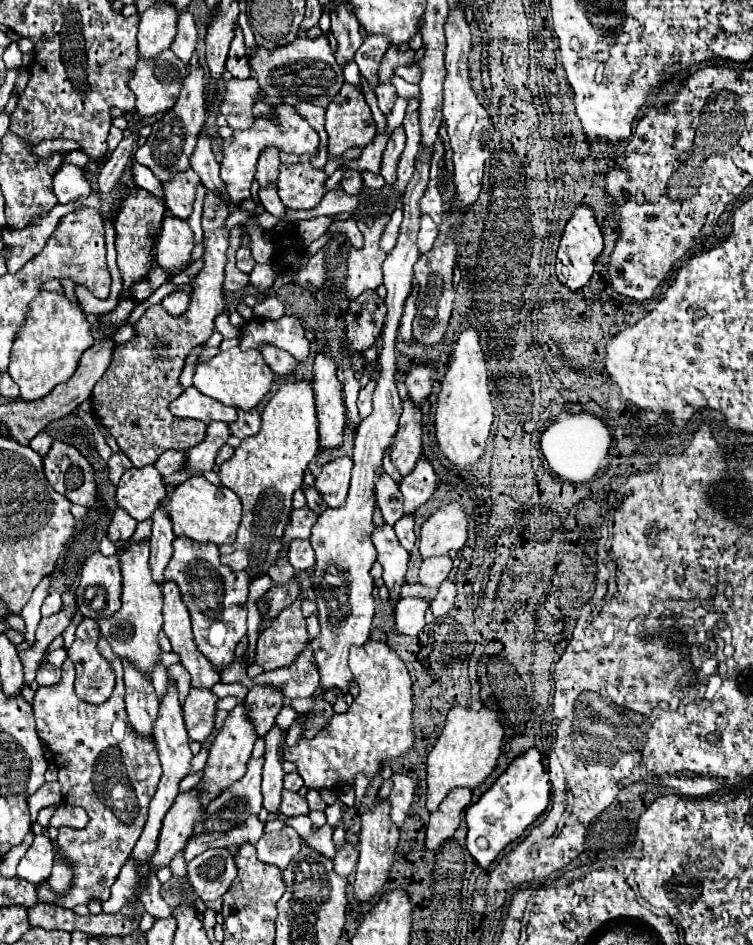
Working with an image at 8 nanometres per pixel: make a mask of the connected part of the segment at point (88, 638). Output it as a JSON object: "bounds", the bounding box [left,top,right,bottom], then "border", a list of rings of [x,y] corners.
{"bounds":[67,619,115,703],"border":[[[85,619],[77,627],[75,637],[77,639],[67,651],[69,659],[75,663],[77,669],[75,693],[87,703],[103,703],[115,687],[115,673],[111,663],[97,651],[97,621]]]}

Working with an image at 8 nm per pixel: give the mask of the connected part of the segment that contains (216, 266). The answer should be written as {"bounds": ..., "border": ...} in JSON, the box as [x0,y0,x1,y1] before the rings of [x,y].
{"bounds":[91,191,229,467],"border":[[[207,191],[205,205],[203,205],[203,245],[205,245],[205,255],[203,255],[203,269],[199,271],[197,279],[193,281],[193,293],[191,293],[191,303],[189,309],[173,317],[169,315],[161,305],[149,307],[143,317],[135,323],[135,337],[123,345],[115,345],[111,365],[105,371],[105,375],[97,381],[93,393],[91,393],[91,405],[93,405],[93,415],[99,419],[99,423],[109,429],[109,433],[115,437],[119,443],[121,451],[131,459],[133,467],[145,467],[149,463],[155,463],[161,453],[167,449],[177,449],[185,451],[195,445],[199,445],[205,439],[207,425],[203,421],[189,421],[189,419],[179,419],[169,411],[169,403],[177,399],[185,389],[179,383],[179,375],[185,367],[185,359],[189,357],[191,349],[201,347],[207,343],[211,333],[215,331],[215,317],[219,317],[225,311],[225,295],[223,295],[223,281],[225,281],[225,263],[227,263],[227,247],[229,247],[229,229],[225,227],[225,219],[229,217],[229,201],[219,193],[219,191]]]}

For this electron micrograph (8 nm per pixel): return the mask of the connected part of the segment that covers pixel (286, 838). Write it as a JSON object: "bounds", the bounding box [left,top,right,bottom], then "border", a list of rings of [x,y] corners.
{"bounds":[257,827,301,869],"border":[[[283,827],[281,831],[265,833],[257,843],[257,859],[269,865],[275,865],[283,869],[283,865],[289,865],[289,861],[297,855],[297,849],[301,847],[299,835],[293,827]]]}

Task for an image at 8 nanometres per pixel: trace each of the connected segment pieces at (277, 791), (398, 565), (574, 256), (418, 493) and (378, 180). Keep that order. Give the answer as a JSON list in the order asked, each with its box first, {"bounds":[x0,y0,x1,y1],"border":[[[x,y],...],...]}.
[{"bounds":[263,727,283,813],"border":[[[273,727],[263,739],[267,743],[265,749],[265,775],[263,775],[263,807],[269,813],[279,813],[281,805],[281,791],[283,791],[283,767],[281,759],[277,757],[277,745],[281,741],[281,729]]]},{"bounds":[373,525,409,601],"border":[[[389,525],[375,527],[373,545],[377,549],[377,561],[383,567],[383,581],[389,589],[389,595],[393,601],[399,601],[399,589],[405,583],[409,553],[401,547],[393,527]]]},{"bounds":[555,205,603,293],"border":[[[581,205],[573,211],[573,217],[569,219],[569,223],[565,227],[565,233],[563,233],[559,251],[557,251],[557,265],[555,265],[557,279],[567,289],[571,289],[573,293],[579,291],[593,277],[595,263],[597,263],[597,257],[601,255],[601,251],[603,251],[603,237],[601,237],[601,231],[599,231],[597,223],[595,223],[595,215],[587,205]]]},{"bounds":[399,457,439,513],"border":[[[421,457],[417,461],[415,469],[399,485],[401,493],[405,497],[405,513],[417,511],[417,507],[423,505],[433,495],[437,481],[439,481],[439,477],[433,471],[433,465],[429,463],[429,459]]]},{"bounds":[361,171,385,189],"border":[[[361,171],[363,173],[363,183],[369,187],[369,189],[383,189],[385,187],[385,179],[381,175],[373,175],[369,171]]]}]

